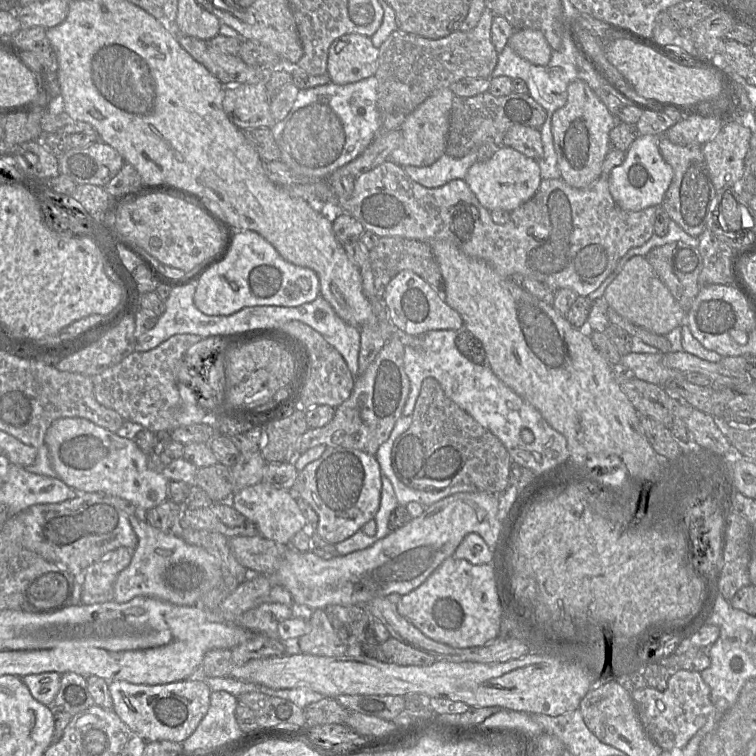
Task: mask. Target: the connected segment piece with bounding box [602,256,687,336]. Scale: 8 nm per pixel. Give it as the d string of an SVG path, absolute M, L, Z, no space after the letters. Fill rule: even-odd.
M645 256L630 258L613 282L606 288L602 298L619 315L657 335L666 336L673 329L686 324L687 312L681 308L660 280Z

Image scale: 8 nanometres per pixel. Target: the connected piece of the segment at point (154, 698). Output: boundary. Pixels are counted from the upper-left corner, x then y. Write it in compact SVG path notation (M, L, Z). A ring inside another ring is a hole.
M200 678L168 684L133 684L123 680L109 682L113 711L145 742L167 740L182 743L196 730L210 706L211 690Z

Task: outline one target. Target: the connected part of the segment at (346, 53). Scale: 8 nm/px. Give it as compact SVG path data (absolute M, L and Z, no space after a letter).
M346 34L336 40L329 47L328 59L327 59L327 73L330 78L330 82L338 85L349 84L358 82L362 79L373 76L377 69L379 49L376 48L370 37L361 34Z

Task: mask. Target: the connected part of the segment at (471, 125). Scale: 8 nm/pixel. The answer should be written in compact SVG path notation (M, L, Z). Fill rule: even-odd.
M488 91L473 97L454 95L449 116L445 154L461 158L478 148L486 141L502 146L504 135L514 127L530 127L540 130L547 117L545 109L528 93L511 92L504 97L495 97Z

